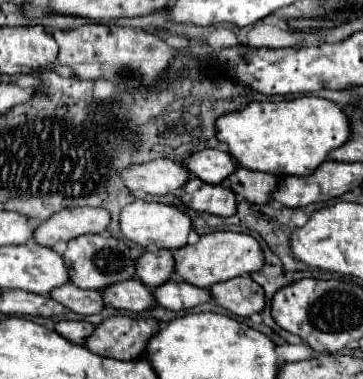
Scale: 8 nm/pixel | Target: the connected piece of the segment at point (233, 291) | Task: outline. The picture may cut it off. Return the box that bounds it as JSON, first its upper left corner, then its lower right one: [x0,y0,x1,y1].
[209,275,265,317]

